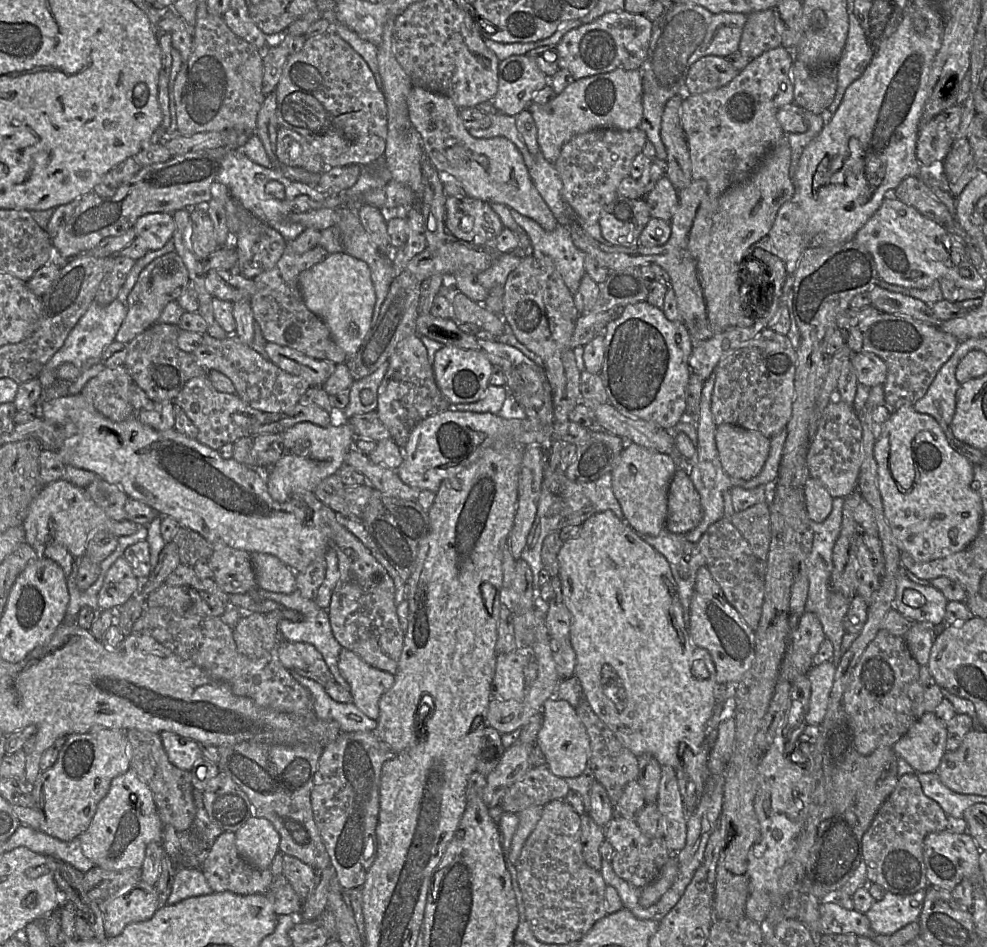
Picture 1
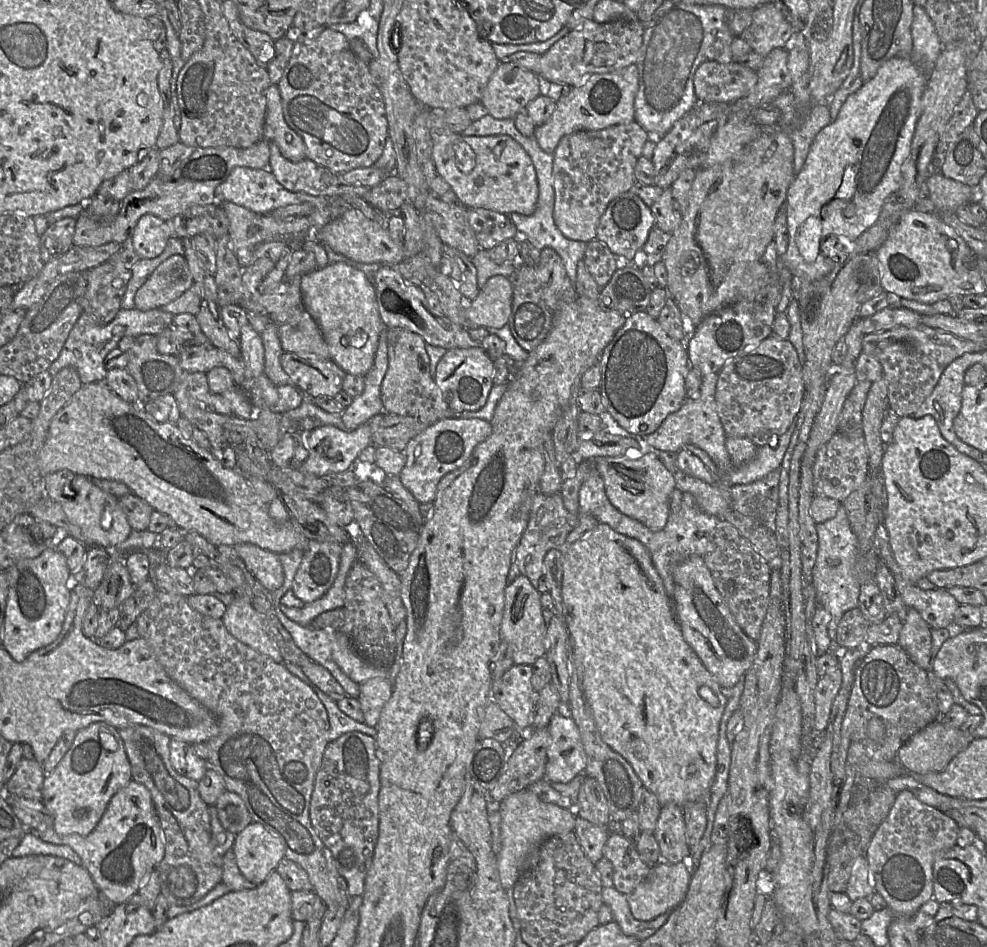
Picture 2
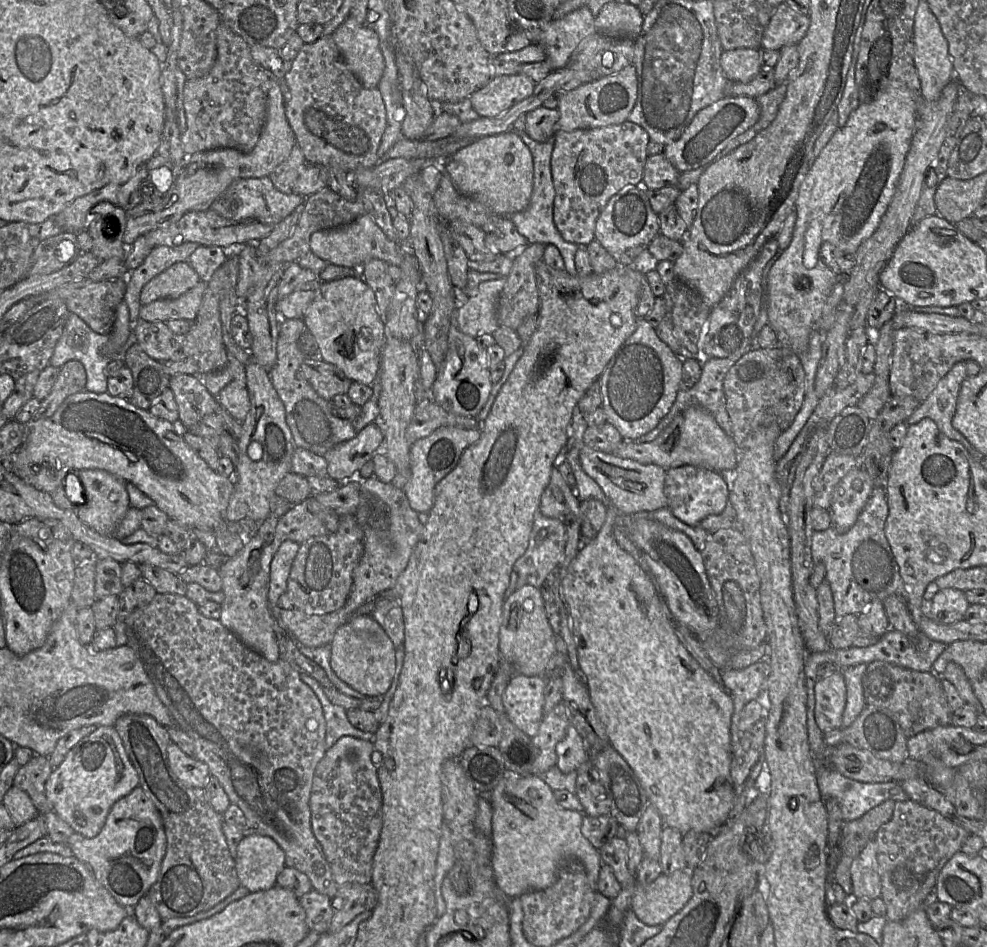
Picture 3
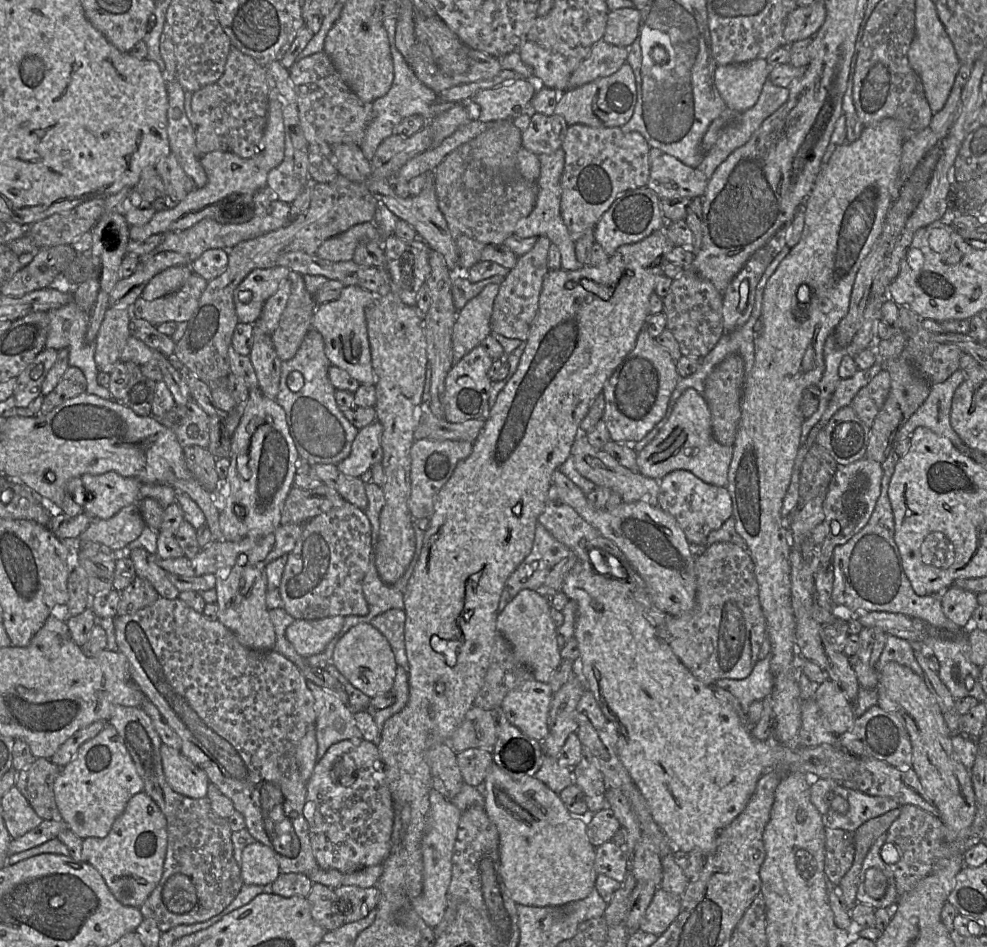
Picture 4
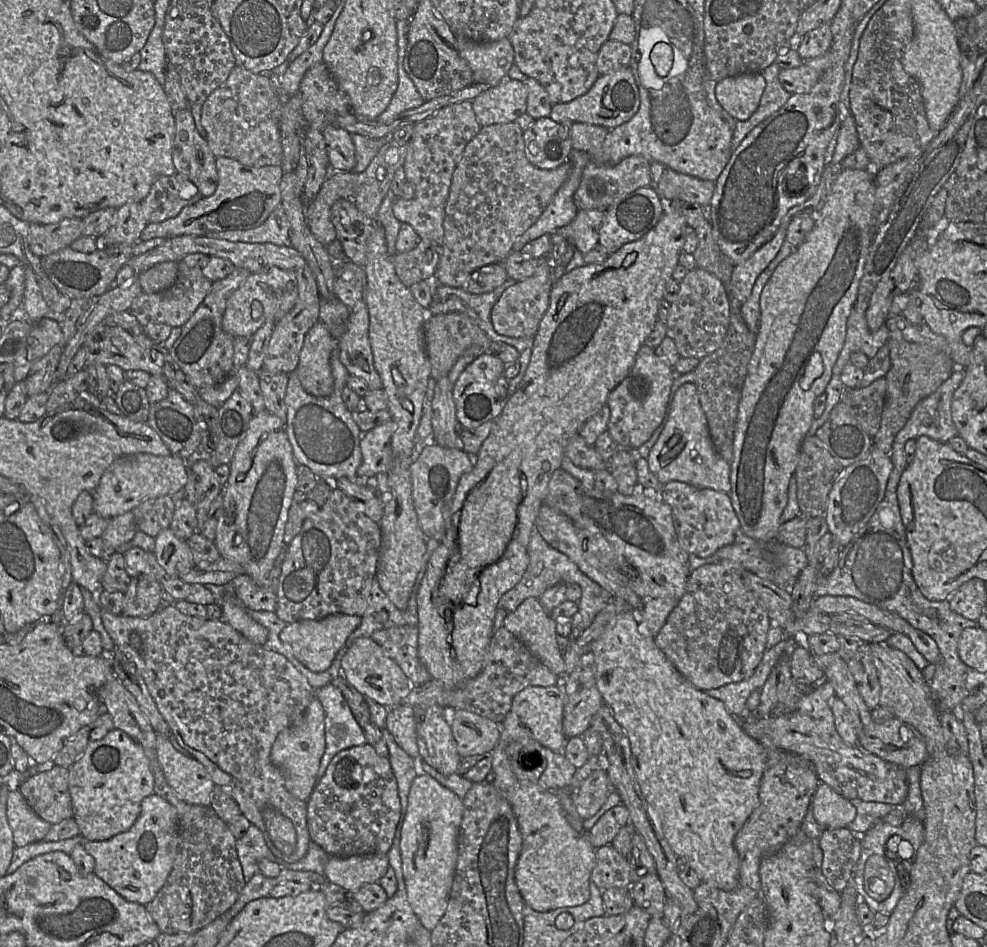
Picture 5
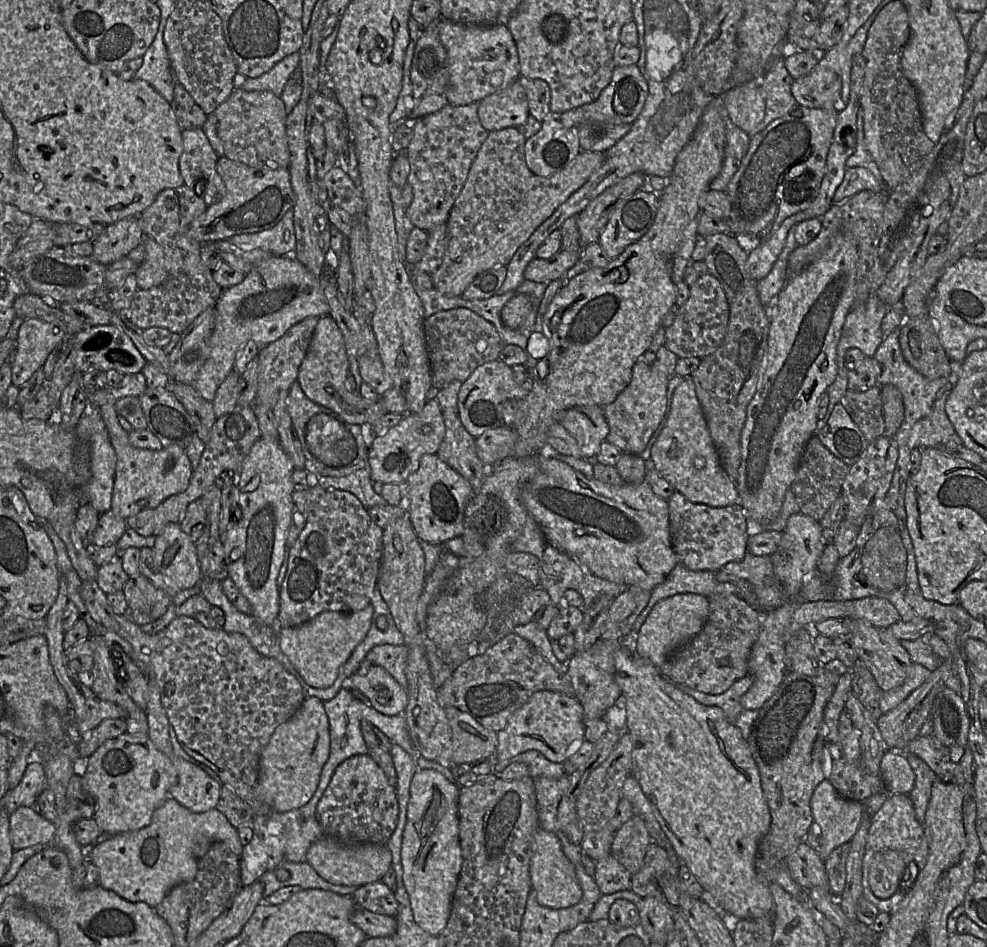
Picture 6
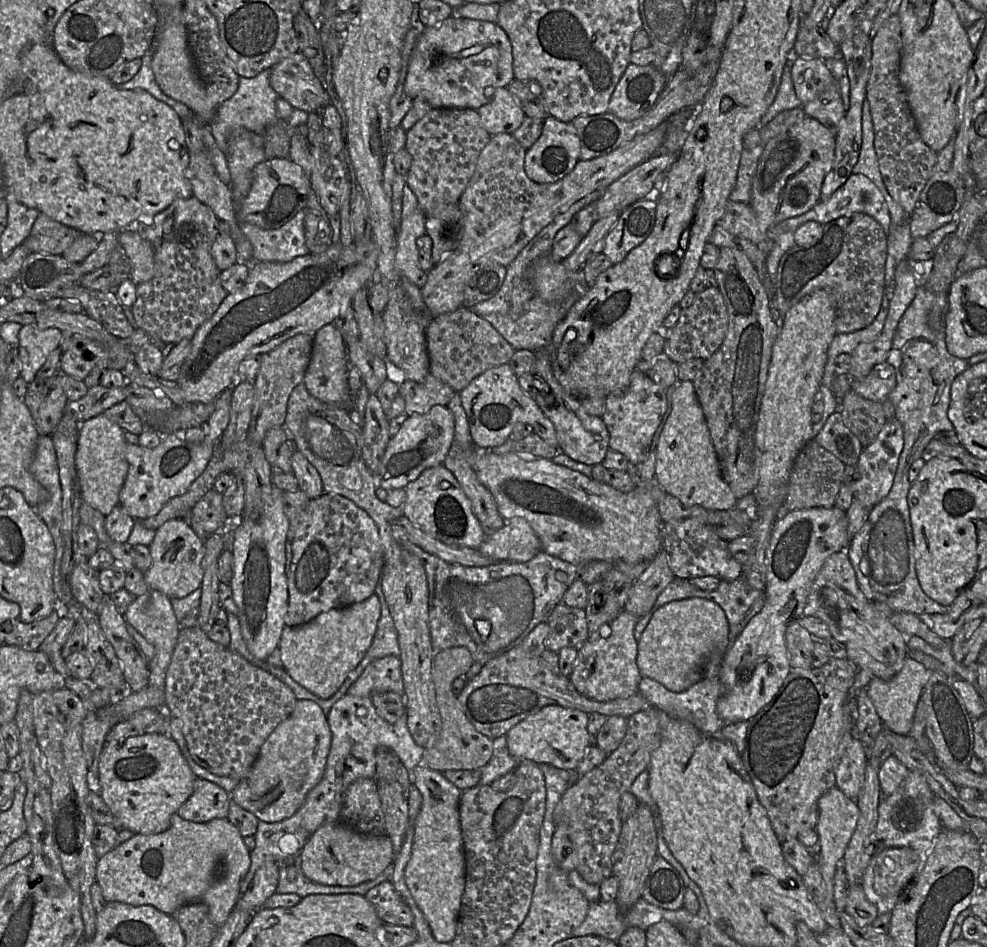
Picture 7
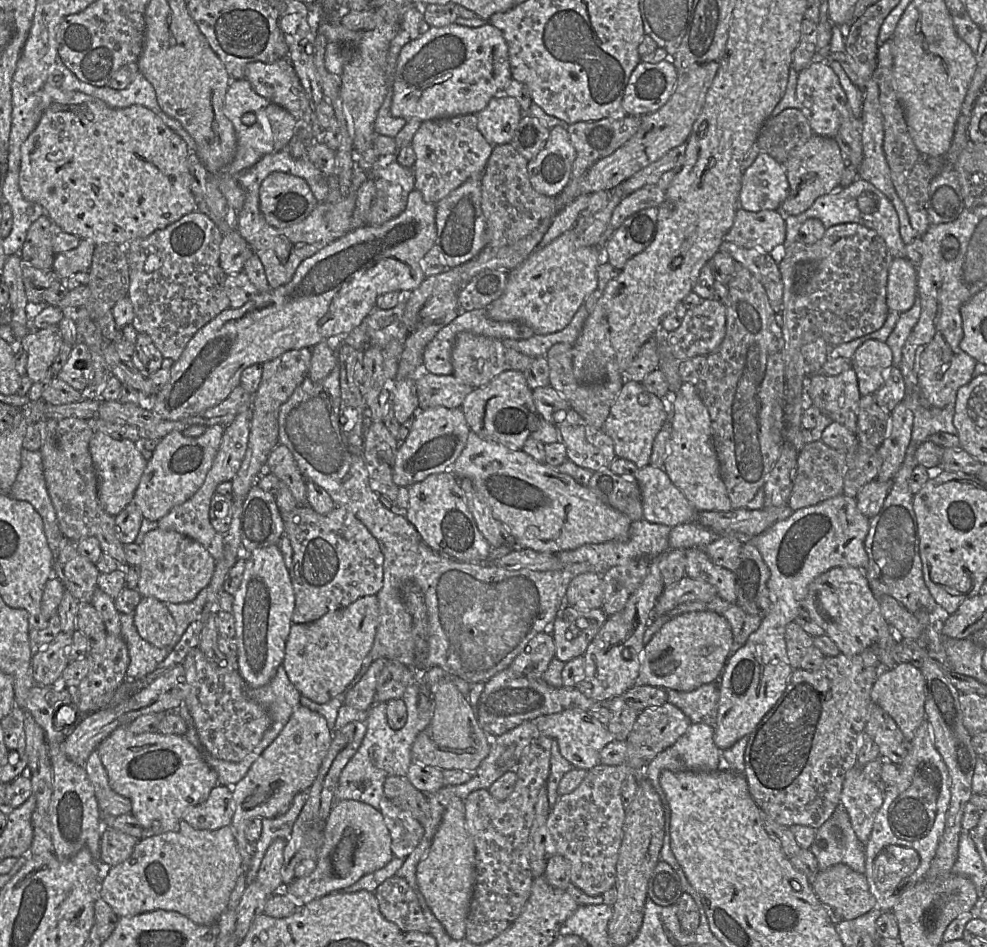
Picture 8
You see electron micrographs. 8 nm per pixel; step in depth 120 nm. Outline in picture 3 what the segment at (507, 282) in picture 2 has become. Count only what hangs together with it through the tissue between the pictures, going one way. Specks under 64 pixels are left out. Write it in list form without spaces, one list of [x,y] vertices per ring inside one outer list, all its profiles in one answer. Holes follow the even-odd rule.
[[[502,277],[480,283],[476,294],[457,307],[457,325],[461,332],[476,338],[497,330],[497,301],[505,282],[506,277]]]

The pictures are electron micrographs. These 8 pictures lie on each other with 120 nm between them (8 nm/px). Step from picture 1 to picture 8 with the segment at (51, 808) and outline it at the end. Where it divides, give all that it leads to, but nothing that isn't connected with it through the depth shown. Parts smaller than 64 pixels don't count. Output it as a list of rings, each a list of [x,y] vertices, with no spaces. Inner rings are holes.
[[[127,725],[114,730],[97,747],[110,787],[132,803],[131,814],[145,830],[155,834],[177,831],[186,811],[205,802],[211,790],[218,785],[217,772],[208,765],[201,754],[185,736],[156,733],[133,734]]]

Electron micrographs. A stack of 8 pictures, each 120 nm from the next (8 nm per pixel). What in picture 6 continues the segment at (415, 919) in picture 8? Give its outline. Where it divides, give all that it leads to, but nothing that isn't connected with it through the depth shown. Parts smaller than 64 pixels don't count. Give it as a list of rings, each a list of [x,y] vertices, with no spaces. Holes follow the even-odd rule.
[[[382,880],[357,887],[351,897],[356,905],[371,912],[396,917],[398,902],[393,893]]]

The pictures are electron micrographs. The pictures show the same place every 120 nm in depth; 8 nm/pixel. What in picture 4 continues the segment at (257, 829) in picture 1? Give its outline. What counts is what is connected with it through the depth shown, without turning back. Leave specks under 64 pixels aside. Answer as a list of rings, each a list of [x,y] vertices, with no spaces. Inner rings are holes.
[[[258,841],[243,849],[240,872],[244,884],[259,886],[271,886],[281,873],[272,850]]]

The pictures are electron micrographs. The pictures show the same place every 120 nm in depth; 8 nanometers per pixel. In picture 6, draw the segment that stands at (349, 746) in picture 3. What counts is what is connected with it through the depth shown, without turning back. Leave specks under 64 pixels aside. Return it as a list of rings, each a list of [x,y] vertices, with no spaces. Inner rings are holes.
[[[369,754],[354,755],[344,760],[335,769],[316,807],[317,819],[324,834],[344,843],[386,844],[396,828],[398,814],[396,788],[388,782],[382,769]]]

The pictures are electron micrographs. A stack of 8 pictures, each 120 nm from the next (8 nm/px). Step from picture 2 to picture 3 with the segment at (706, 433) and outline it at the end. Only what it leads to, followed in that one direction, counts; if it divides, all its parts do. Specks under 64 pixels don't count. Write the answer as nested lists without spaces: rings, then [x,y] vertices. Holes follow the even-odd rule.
[[[735,353],[728,358],[709,358],[702,362],[702,374],[699,381],[692,387],[682,387],[666,416],[658,425],[646,435],[643,435],[636,442],[649,443],[655,440],[681,412],[691,406],[697,406],[707,411],[728,435],[731,434],[731,419],[726,409],[726,399],[723,391],[723,380],[728,370],[736,363],[744,353]]]

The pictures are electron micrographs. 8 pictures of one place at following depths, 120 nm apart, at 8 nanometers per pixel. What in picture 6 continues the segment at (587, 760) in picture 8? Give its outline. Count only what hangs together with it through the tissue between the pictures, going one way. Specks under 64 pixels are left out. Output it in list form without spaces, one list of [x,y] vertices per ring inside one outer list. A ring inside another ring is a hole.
[[[538,691],[517,709],[509,718],[507,726],[497,733],[497,748],[494,763],[508,759],[530,750],[536,750],[554,763],[565,763],[583,742],[585,720],[582,705],[575,697],[560,692]]]

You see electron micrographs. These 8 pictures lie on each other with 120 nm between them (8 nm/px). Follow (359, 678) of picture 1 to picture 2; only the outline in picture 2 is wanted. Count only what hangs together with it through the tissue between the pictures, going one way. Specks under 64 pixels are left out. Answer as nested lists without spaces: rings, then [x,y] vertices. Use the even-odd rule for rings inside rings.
[[[385,677],[371,678],[359,684],[359,695],[357,697],[364,715],[364,722],[376,728],[381,710],[390,699],[392,685]]]

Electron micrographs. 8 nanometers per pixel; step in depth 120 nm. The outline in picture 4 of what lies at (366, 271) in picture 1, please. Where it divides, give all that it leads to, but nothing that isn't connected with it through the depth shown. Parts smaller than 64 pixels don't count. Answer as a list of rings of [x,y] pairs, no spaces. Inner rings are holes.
[[[345,286],[338,299],[319,304],[311,321],[311,329],[318,331],[324,341],[324,351],[333,366],[347,371],[360,384],[375,385],[370,343],[365,317],[366,308],[375,296],[358,286]]]

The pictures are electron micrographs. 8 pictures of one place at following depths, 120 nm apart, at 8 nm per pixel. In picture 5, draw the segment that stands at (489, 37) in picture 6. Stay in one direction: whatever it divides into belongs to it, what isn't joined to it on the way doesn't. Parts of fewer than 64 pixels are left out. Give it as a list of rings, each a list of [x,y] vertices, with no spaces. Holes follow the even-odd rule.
[[[458,38],[457,50],[473,71],[473,83],[483,83],[490,87],[496,86],[507,79],[507,73],[514,64],[514,49],[508,38],[483,43]]]

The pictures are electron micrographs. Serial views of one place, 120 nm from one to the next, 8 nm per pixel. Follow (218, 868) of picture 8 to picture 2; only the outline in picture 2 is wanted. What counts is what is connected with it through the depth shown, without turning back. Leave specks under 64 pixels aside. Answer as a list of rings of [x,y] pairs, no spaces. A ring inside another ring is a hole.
[[[134,780],[112,796],[98,824],[88,835],[58,835],[53,827],[30,832],[45,842],[70,846],[82,860],[81,865],[89,872],[98,890],[115,905],[138,893],[150,872],[163,859],[165,851],[151,794],[143,784]]]

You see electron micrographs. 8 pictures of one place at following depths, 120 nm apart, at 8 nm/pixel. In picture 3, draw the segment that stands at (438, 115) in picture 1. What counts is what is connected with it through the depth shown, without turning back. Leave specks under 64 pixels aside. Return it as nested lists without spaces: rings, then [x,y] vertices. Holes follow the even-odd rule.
[[[514,131],[476,139],[441,163],[443,171],[461,194],[484,204],[495,215],[509,217],[529,205],[533,189],[533,157]]]

